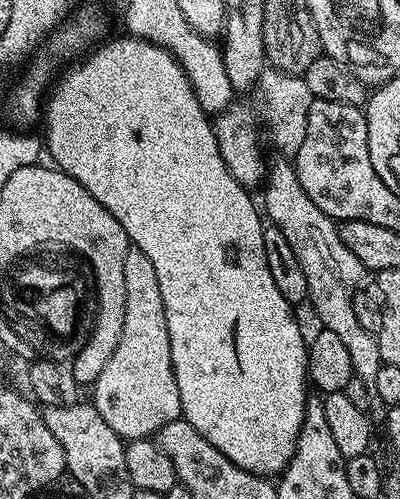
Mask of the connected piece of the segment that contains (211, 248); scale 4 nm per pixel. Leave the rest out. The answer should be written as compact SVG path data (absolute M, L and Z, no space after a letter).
M123 37L116 38L113 42L101 41L91 52L73 61L69 65L73 66L57 82L55 79L51 83L42 106L42 142L46 147L46 154L53 158L51 161L55 169L78 180L78 184L82 184L82 188L86 188L86 192L90 192L90 196L94 196L94 200L98 200L106 208L106 212L110 212L110 216L114 216L114 220L122 224L129 243L142 248L142 252L146 252L146 257L150 259L150 264L154 264L158 288L162 288L162 308L166 308L166 328L170 328L170 356L174 364L174 376L178 380L180 412L184 421L198 428L198 436L206 436L206 440L210 440L210 444L214 444L214 448L218 448L218 452L222 452L226 460L238 464L238 468L261 476L279 476L288 467L290 456L294 456L304 409L310 397L306 334L304 338L300 322L292 311L295 310L293 303L288 302L282 292L278 292L274 276L270 276L270 268L266 265L265 223L262 221L261 211L257 203L256 206L252 203L252 198L248 195L251 193L242 184L238 184L230 168L226 168L218 148L213 119L199 104L192 91L191 81L178 59L165 47L156 46L145 39Z

